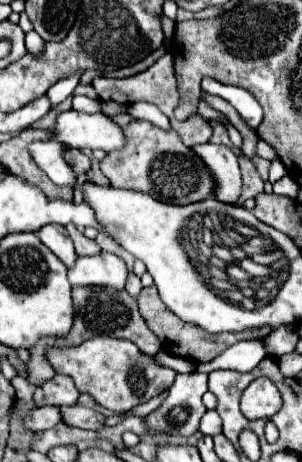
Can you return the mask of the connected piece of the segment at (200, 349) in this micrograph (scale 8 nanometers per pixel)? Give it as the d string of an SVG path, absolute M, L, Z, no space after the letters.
M151 285L151 287L143 287L141 289L141 295L139 295L139 311L141 315L145 317L149 329L159 337L161 345L163 345L163 351L169 353L169 355L179 355L179 357L187 357L187 359L193 359L197 363L209 363L213 361L219 353L223 353L227 347L243 341L243 339L261 339L265 335L271 333L271 327L259 327L259 329L251 329L251 331L239 331L239 333L217 333L217 335L211 335L207 333L205 329L201 329L199 325L193 325L193 323L183 323L173 311L167 311L167 307L163 307L163 301L159 299L157 295L157 287Z

